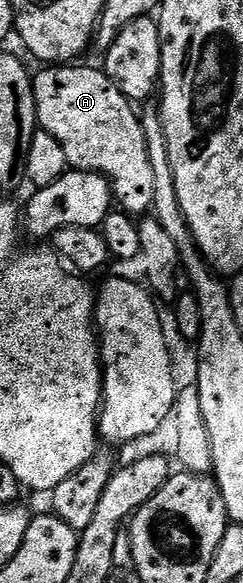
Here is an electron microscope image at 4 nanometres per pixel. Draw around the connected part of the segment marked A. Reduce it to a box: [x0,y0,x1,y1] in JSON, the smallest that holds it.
[34,66,153,218]

